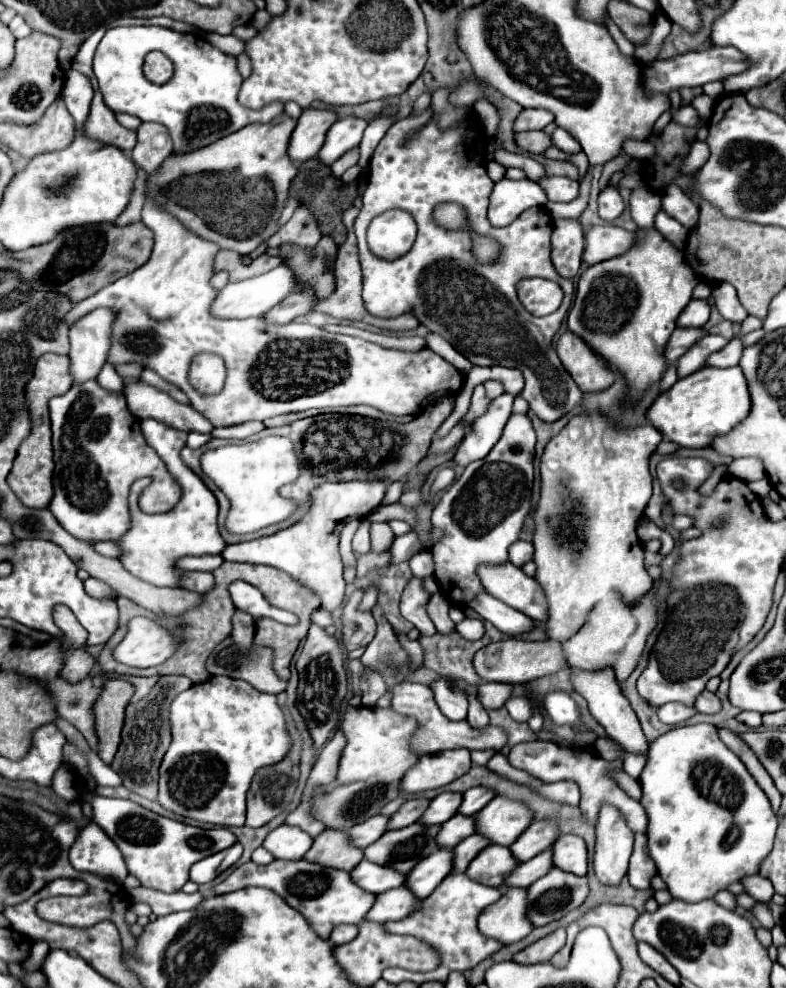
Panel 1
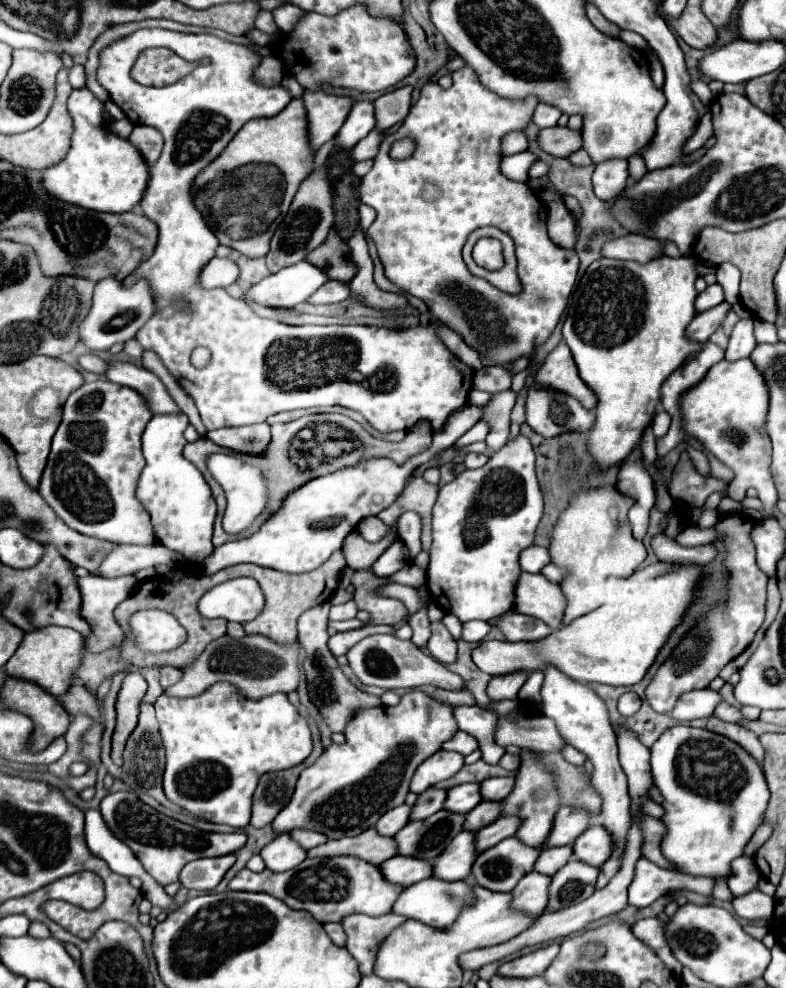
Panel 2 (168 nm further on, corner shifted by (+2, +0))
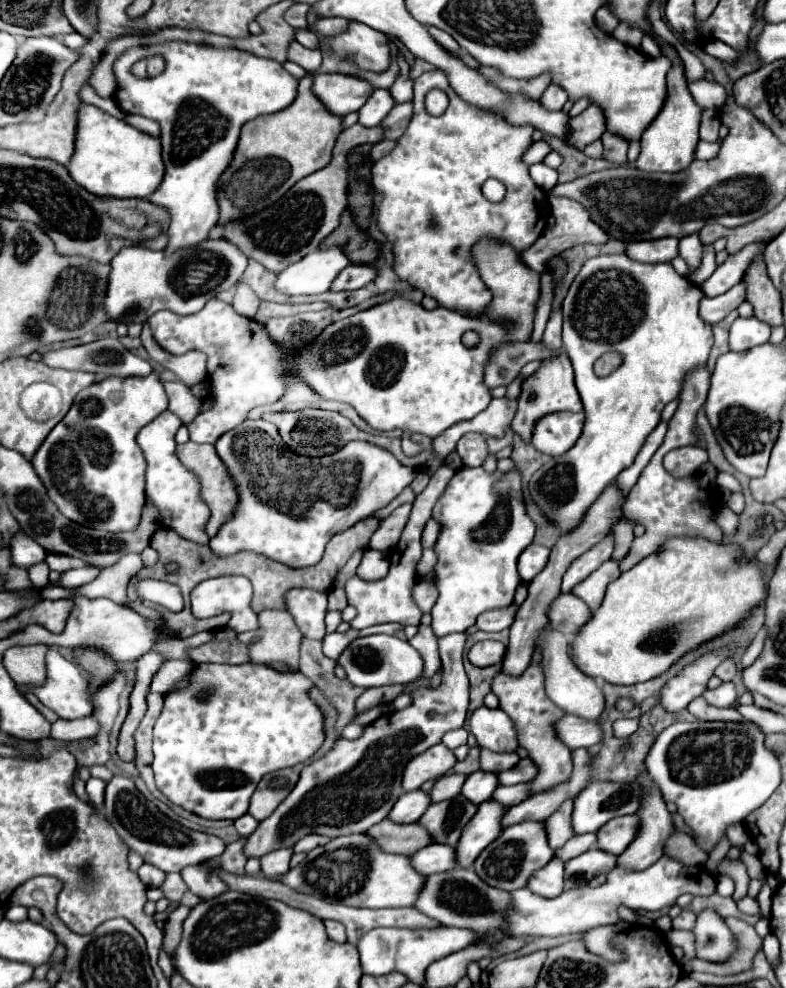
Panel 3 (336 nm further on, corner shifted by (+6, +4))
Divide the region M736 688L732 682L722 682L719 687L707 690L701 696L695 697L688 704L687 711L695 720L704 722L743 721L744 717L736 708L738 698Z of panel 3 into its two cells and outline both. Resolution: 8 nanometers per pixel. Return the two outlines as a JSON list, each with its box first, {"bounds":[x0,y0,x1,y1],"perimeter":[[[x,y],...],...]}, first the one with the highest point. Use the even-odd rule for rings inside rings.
[{"bounds":[701,682,738,708],"perimeter":[[[722,682],[719,687],[705,691],[701,696],[713,707],[726,708],[736,706],[738,693],[732,682]]]},{"bounds":[687,696,744,722],"perimeter":[[[698,696],[688,704],[687,711],[695,720],[710,722],[710,721],[734,721],[740,722],[744,720],[736,706],[726,708],[713,707],[708,704],[704,697]]]}]

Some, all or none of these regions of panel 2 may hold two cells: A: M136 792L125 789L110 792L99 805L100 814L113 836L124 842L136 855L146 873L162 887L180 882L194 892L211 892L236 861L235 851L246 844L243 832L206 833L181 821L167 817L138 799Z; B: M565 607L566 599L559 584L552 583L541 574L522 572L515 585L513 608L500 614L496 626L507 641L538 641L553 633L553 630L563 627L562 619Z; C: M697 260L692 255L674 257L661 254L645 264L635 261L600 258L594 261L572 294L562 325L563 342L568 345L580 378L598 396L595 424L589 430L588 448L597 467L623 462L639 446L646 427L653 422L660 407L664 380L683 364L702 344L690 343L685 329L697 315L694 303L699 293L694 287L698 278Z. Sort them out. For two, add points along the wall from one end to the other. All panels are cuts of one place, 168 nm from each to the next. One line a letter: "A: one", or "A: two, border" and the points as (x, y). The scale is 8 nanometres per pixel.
A: two, border (234, 853), (230, 852), (216, 857), (202, 857), (192, 860), (178, 874), (179, 881)
B: two, border (512, 608), (539, 618), (552, 630)
C: one

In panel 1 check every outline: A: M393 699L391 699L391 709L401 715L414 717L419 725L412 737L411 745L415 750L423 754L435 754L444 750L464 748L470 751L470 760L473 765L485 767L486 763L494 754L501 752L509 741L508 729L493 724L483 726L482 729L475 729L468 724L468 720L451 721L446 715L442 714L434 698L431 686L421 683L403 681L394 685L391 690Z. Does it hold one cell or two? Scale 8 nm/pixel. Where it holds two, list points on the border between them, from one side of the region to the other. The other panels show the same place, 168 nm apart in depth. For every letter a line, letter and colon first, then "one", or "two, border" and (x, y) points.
A: two, border (470, 751), (480, 748), (491, 748), (497, 752)

